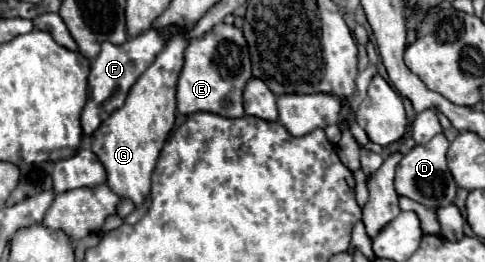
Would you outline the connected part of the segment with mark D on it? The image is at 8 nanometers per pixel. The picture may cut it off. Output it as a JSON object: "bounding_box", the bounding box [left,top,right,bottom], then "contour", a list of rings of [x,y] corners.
{"bounding_box":[395,133,457,207],"contour":[[[441,133],[441,135],[435,135],[425,145],[415,145],[407,155],[403,155],[397,165],[397,171],[395,171],[397,193],[405,195],[425,207],[441,207],[441,205],[453,203],[457,185],[453,181],[453,175],[447,169],[447,159],[445,159],[447,149],[449,149],[449,141]]]}

